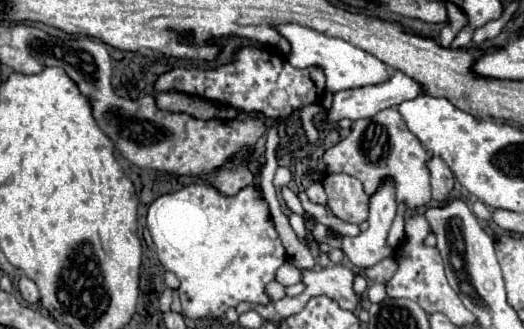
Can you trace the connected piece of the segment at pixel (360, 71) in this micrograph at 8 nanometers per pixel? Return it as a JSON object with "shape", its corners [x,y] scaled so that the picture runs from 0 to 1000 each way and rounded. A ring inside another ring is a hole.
{"shape":[[[534,73],[527,85],[557,134],[550,188],[561,207],[592,207],[592,201],[615,207],[622,225],[622,274],[626,280],[649,280],[660,267],[687,267],[687,261],[702,261],[702,255],[729,255],[744,231],[744,213],[737,207],[733,188],[725,188],[718,170],[664,134],[660,122],[630,116],[595,85],[569,79],[569,73]]]}

